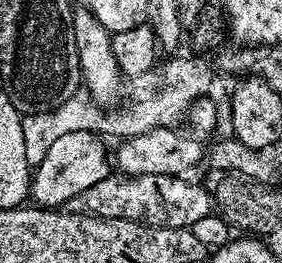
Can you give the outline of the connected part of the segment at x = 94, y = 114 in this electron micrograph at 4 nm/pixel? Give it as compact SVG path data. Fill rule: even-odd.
M172 57L169 59L172 59L169 61L168 64L165 65L164 68L161 66L159 69L153 69L150 71L147 71L146 73L142 73L137 77L137 79L131 80L130 87L132 86L132 92L129 93L127 92L126 95L126 102L123 105L117 106L115 110L113 111L105 111L102 107L100 107L99 104L96 104L93 102L91 95L87 92L87 90L81 89L76 92L74 97L72 97L69 101L66 101L56 110L48 111L46 114L32 114L32 115L26 115L21 118L20 122L20 132L23 133L23 140L25 142L25 154L26 154L26 161L30 167L35 167L36 165L40 164L42 161L43 157L46 157L47 150L51 148L59 140L59 138L65 136L65 134L69 133L76 133L76 132L94 132L96 134L102 134L103 136L107 135L112 135L114 137L120 135L119 137L129 137L133 135L140 135L140 134L146 134L150 131L154 131L158 127L171 127L173 125L179 124L180 122L179 119L189 114L191 112L192 107L195 105L199 99L212 99L213 102L216 103L216 109L217 109L217 121L216 121L216 126L214 128L215 134L220 137L228 137L233 134L232 132L232 100L230 98L229 92L226 90L224 92L224 83L222 80L219 79L218 76L215 75L214 72L212 72L212 69L210 66L206 65L203 63L202 60L203 58L200 57L194 57L198 59L176 59L180 57Z

